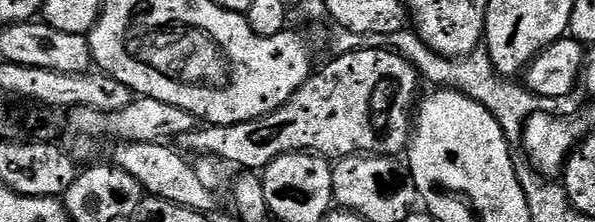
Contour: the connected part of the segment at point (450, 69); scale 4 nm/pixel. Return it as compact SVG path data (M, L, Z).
M335 25L330 34L330 53L333 57L344 56L346 53L356 52L358 49L386 49L395 51L406 58L415 68L417 73L434 83L437 87L448 87L453 91L464 92L468 97L474 98L480 105L486 106L494 118L498 119L502 130L508 135L509 141L516 142L521 139L524 123L536 112L561 111L561 101L534 95L533 92L517 81L503 77L493 64L485 45L480 45L471 54L462 57L444 57L438 55L415 31L404 29L394 34L354 34L340 25Z

